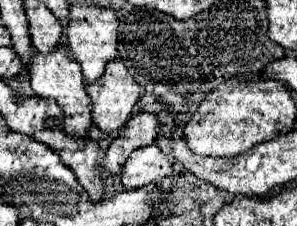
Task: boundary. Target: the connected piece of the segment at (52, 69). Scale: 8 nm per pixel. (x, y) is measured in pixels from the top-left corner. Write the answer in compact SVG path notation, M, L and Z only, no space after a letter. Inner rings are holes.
M57 47L55 53L51 53L47 57L41 53L37 53L33 57L33 61L31 61L31 89L41 99L53 99L63 111L61 119L47 121L49 127L57 127L69 137L85 137L87 135L87 131L93 123L91 121L91 99L85 93L85 83L83 83L79 63L75 59L71 59L63 47Z

